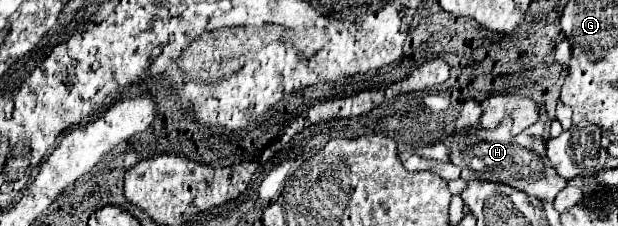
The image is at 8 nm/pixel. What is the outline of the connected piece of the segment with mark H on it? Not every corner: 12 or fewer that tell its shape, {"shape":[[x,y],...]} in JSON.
{"shape":[[543,121],[513,135],[451,131],[463,181],[507,183],[553,201],[567,179],[547,165]]}

